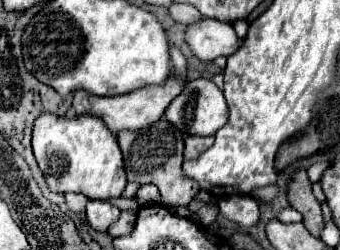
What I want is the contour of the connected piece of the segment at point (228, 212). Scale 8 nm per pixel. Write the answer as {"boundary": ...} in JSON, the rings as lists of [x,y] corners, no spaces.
{"boundary":[[[239,194],[222,199],[219,210],[225,218],[243,227],[251,227],[259,219],[259,203],[249,195]]]}

